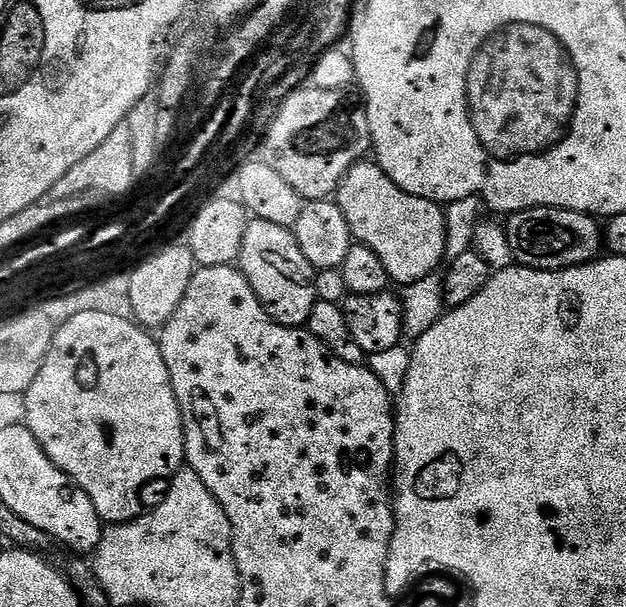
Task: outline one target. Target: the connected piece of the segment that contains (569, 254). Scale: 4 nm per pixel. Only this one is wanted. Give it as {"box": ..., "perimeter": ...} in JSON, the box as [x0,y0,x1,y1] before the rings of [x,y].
{"box":[506,209,605,269],"perimeter":[[[524,209],[507,218],[506,228],[513,262],[527,269],[573,269],[597,260],[605,248],[601,222],[569,209]]]}

